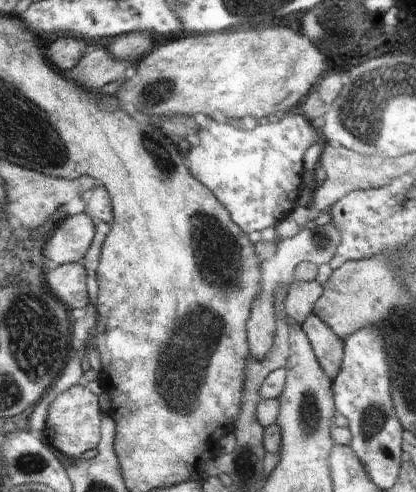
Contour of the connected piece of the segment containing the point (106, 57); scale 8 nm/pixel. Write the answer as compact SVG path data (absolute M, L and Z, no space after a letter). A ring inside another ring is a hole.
M90 42L81 64L69 71L67 76L79 80L79 84L85 88L99 90L110 82L125 77L127 68L132 65L127 60L115 60L111 50L106 47L106 42Z

